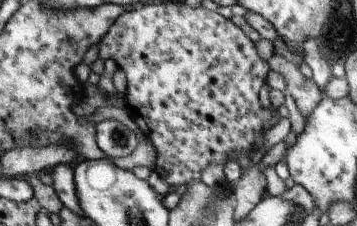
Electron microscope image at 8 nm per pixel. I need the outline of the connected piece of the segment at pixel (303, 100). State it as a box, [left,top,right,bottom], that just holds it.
[266,53,322,119]

